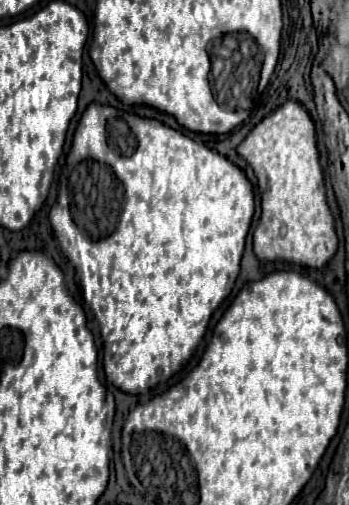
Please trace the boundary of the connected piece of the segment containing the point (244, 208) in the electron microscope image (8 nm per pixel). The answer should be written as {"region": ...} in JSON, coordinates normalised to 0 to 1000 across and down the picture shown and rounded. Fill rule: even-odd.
{"region":[[[258,204],[246,220],[235,224],[235,236],[206,275],[206,291],[189,303],[189,335],[195,335],[195,358],[189,358],[183,378],[166,386],[166,398],[143,414],[143,442],[160,461],[160,473],[172,477],[178,501],[195,509],[195,517],[218,533],[218,545],[229,552],[229,568],[241,580],[241,596],[258,604],[258,612],[269,616],[269,628],[287,640],[292,671],[298,671],[304,750],[338,770],[395,782],[418,770],[441,770],[447,758],[487,750],[504,735],[521,731],[521,723],[550,707],[556,691],[585,667],[607,620],[659,584],[670,556],[682,549],[682,533],[688,533],[699,469],[711,465],[716,438],[731,418],[725,370],[688,331],[676,331],[642,307],[613,303],[585,283],[567,283],[533,271],[527,263],[470,248],[464,240],[395,232],[384,224],[332,216],[321,208],[287,208],[287,204]]]}

